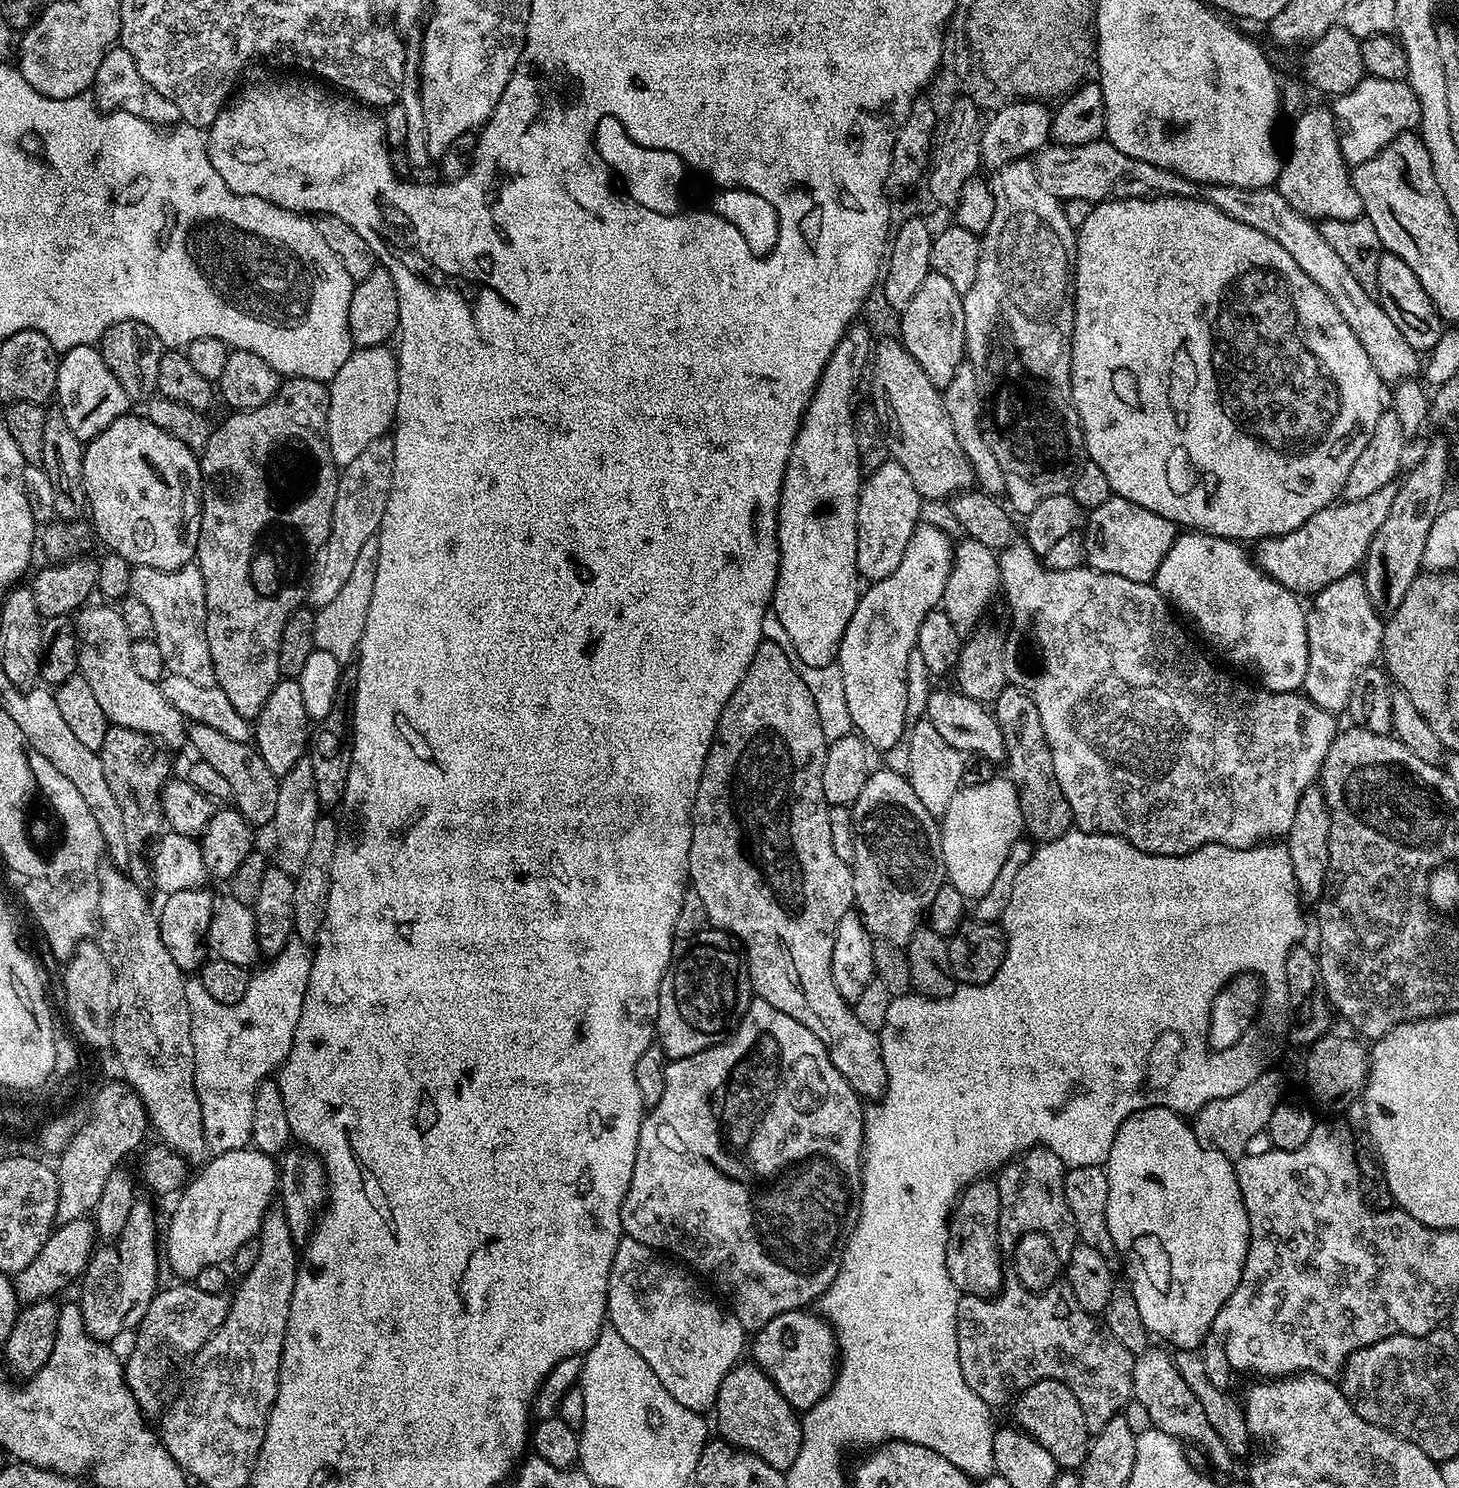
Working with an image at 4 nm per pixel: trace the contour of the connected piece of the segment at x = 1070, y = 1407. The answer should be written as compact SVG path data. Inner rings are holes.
M1039 1380L1034 1386L1021 1392L1014 1401L1016 1420L1020 1431L1032 1436L1054 1457L1054 1462L1064 1470L1076 1470L1088 1458L1090 1433L1082 1406L1072 1391L1057 1380Z

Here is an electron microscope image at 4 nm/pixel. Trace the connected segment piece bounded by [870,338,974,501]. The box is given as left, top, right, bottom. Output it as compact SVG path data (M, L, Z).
M899 339L884 340L875 345L870 361L872 404L882 429L891 459L897 460L910 474L914 490L925 501L944 500L971 489L974 484L972 467L962 454L962 445L954 435L950 414L946 414L941 389L926 378L926 370L914 362Z

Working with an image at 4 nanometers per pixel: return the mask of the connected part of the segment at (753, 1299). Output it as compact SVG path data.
M759 998L753 999L742 1022L727 1040L698 1054L669 1062L664 1067L664 1074L665 1090L661 1101L647 1109L644 1121L640 1124L634 1174L630 1174L630 1186L620 1211L623 1235L629 1240L642 1242L647 1248L655 1248L699 1273L717 1293L721 1292L719 1295L736 1315L738 1322L742 1322L745 1333L756 1333L762 1326L766 1326L766 1322L770 1322L770 1318L778 1318L778 1314L815 1305L834 1282L844 1257L844 1246L856 1229L860 1217L860 1165L864 1155L866 1111L861 1097L857 1096L850 1082L838 1074L834 1062L830 1062L830 1054L824 1043L814 1038L814 1034L810 1034L802 1022L794 1022L790 1014L774 1010L770 1002Z

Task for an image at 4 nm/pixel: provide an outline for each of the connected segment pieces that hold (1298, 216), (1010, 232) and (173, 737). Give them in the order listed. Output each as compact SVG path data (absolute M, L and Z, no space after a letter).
M1209 184L1203 189L1202 196L1218 210L1230 214L1230 218L1246 226L1254 226L1254 230L1262 230L1266 238L1274 238L1274 242L1278 242L1278 246L1282 246L1282 250L1286 250L1286 254L1290 254L1294 262L1298 262L1298 267L1317 286L1326 290L1330 302L1338 306L1338 314L1342 314L1350 330L1354 330L1354 338L1362 342L1362 350L1370 354L1370 362L1374 362L1374 370L1378 370L1385 385L1395 386L1402 380L1415 377L1421 371L1421 353L1412 348L1406 338L1402 338L1402 330L1394 326L1390 314L1386 314L1377 297L1362 290L1362 286L1354 279L1354 274L1346 267L1346 262L1342 262L1340 255L1334 251L1334 246L1326 242L1317 221L1310 220L1298 210L1294 210L1294 206L1290 206L1290 202L1282 198L1276 187L1247 188Z
M1012 158L1009 164L1001 163L991 173L990 183L994 194L994 216L990 219L989 228L983 232L978 258L978 274L974 286L963 293L964 313L966 314L966 349L967 363L971 364L976 380L982 389L982 400L986 405L986 435L988 445L994 450L994 458L998 458L998 466L1004 475L1003 495L1008 496L1007 503L1013 513L1027 514L1042 502L1042 498L1050 498L1054 494L1068 494L1072 491L1074 474L1084 465L1084 431L1072 401L1072 383L1070 382L1070 366L1072 365L1072 335L1074 334L1074 302L1076 301L1076 233L1074 224L1068 221L1064 213L1065 205L1054 194L1049 194L1038 182L1036 165L1028 158Z
M85 606L74 616L76 662L79 675L90 682L90 690L94 690L94 698L98 698L98 706L102 706L102 714L106 714L109 725L138 730L168 750L185 747L185 716L166 700L157 681L142 678L142 674L134 670L134 642L126 634L119 611L112 606L92 607Z

